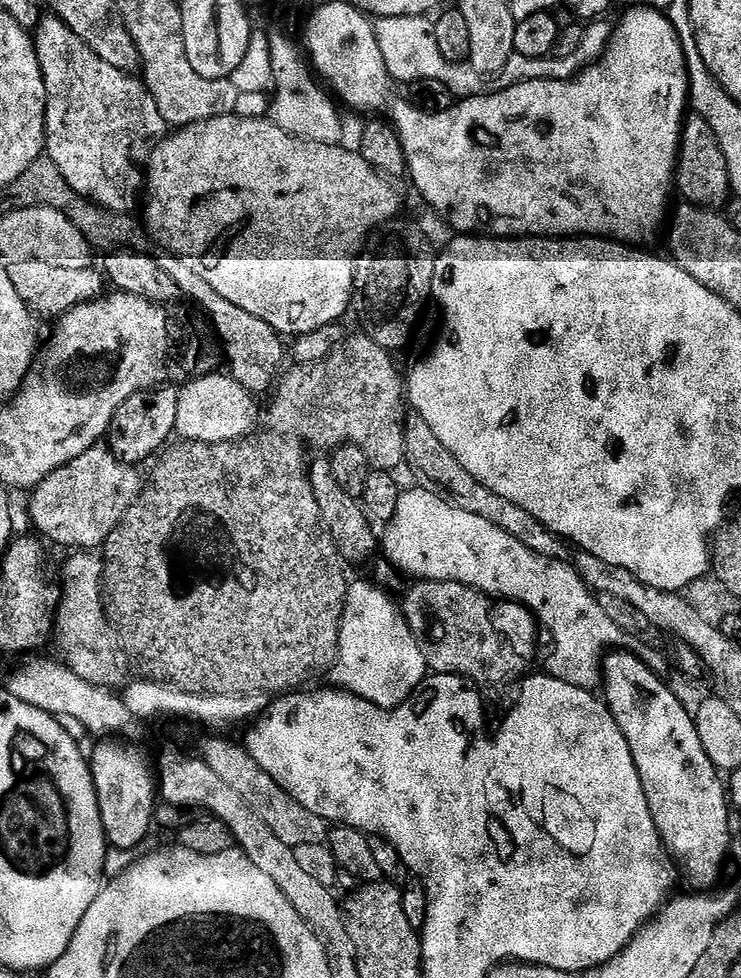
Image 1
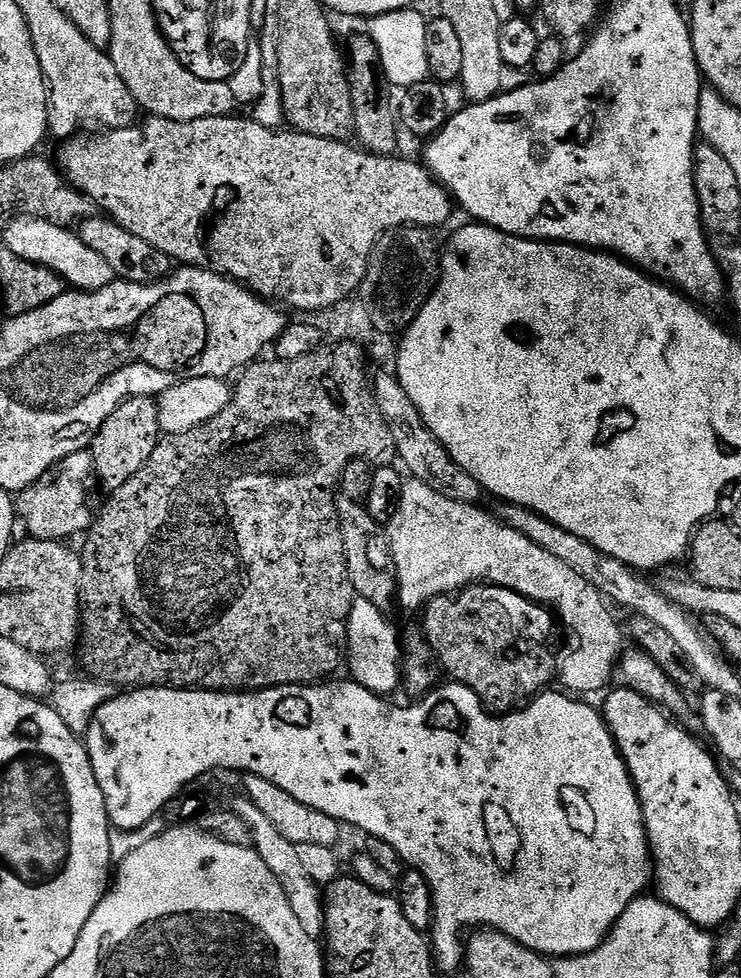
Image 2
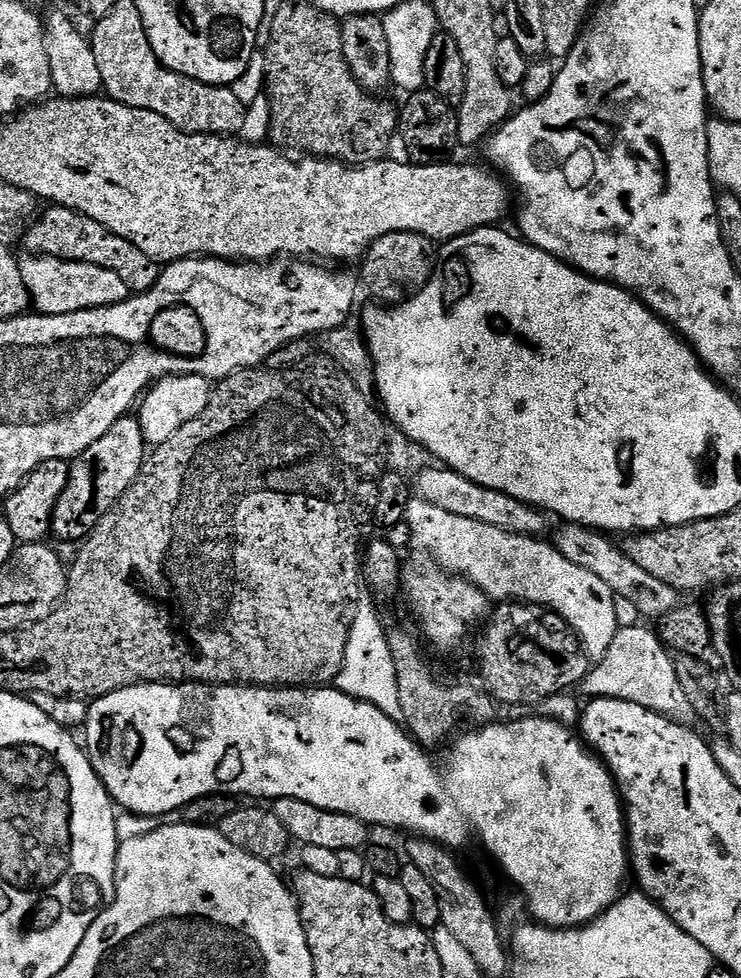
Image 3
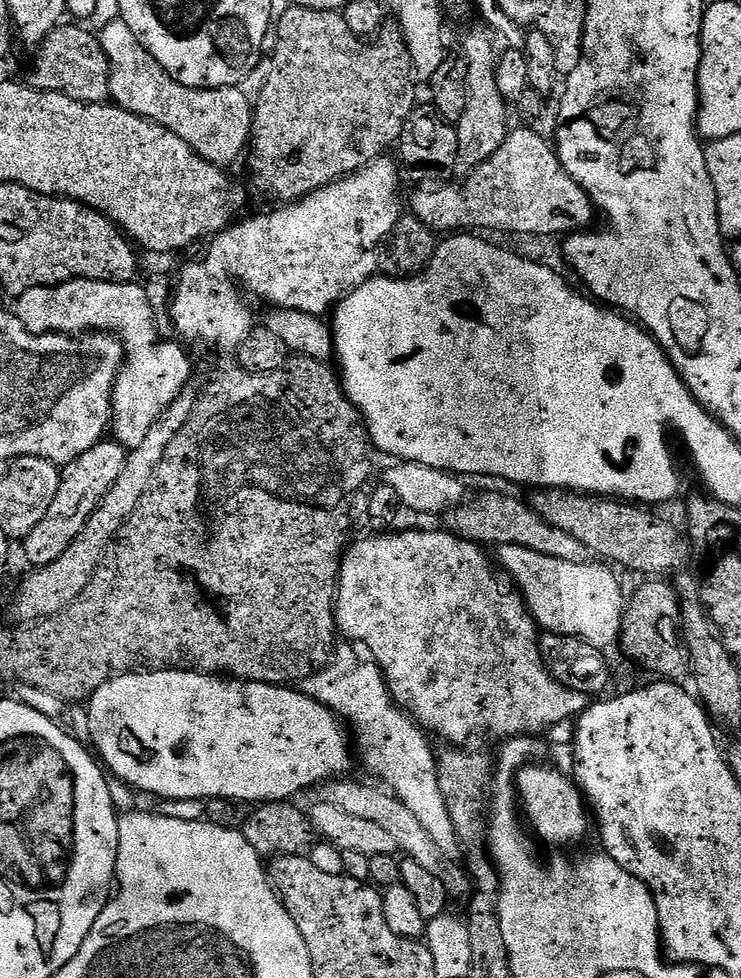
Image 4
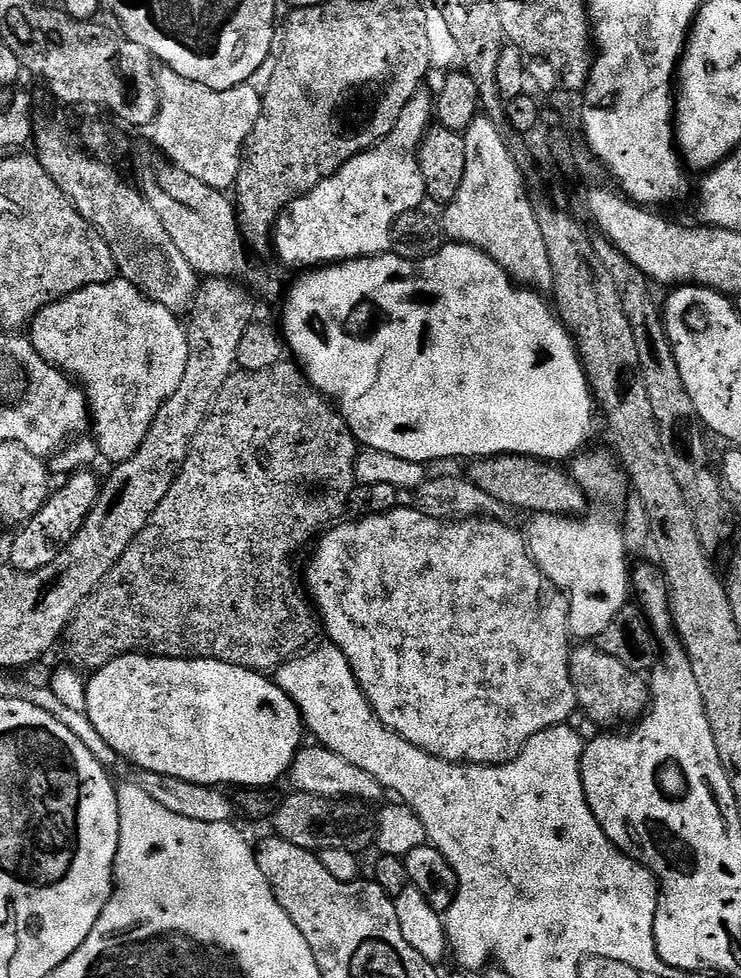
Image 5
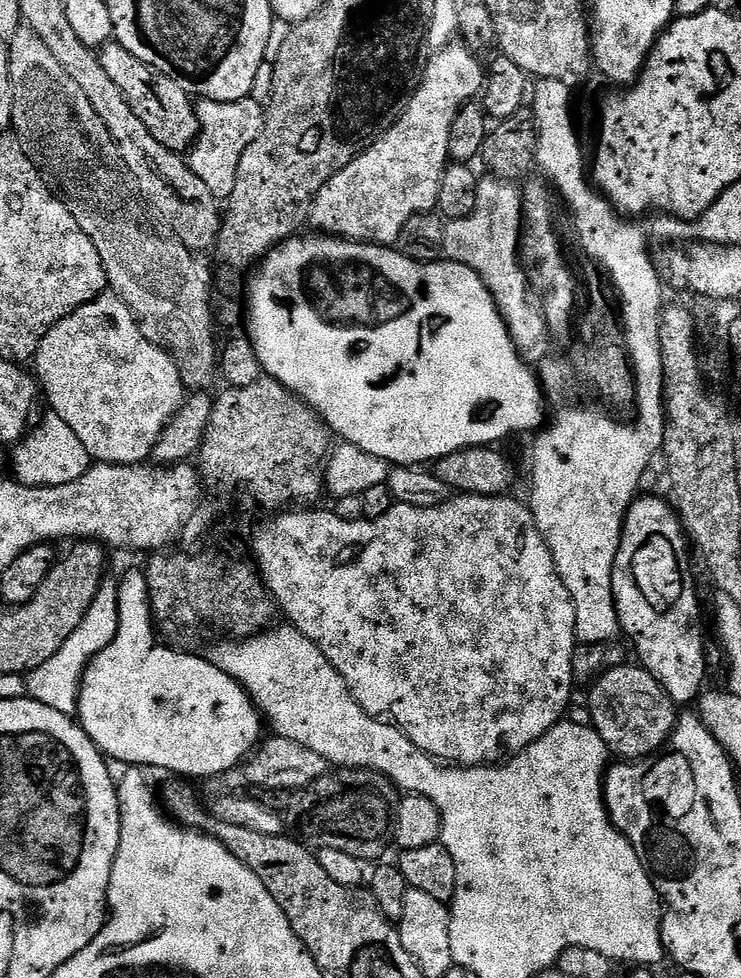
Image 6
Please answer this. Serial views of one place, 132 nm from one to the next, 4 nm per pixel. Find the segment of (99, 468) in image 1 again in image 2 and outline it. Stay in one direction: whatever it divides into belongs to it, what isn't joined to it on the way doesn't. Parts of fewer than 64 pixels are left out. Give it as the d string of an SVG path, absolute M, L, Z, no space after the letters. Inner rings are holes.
M85 450L75 452L66 457L60 464L57 464L52 471L47 472L41 480L34 482L25 492L19 493L15 501L19 523L29 537L34 540L59 540L61 542L71 541L71 536L87 533L94 523L94 508L88 505L88 491L94 488L94 469L92 466L91 451Z

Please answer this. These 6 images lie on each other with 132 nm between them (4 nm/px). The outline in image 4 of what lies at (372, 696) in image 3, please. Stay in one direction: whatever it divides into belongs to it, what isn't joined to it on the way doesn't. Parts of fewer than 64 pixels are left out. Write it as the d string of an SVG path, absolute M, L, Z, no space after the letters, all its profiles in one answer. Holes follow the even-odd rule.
M348 646L344 656L333 655L331 662L322 671L315 672L309 680L303 681L302 691L335 712L350 728L352 723L369 770L377 772L385 780L383 783L392 795L399 798L416 815L418 822L422 822L422 827L428 831L430 838L434 838L436 845L445 854L452 854L458 848L456 831L442 798L436 773L436 752L428 745L429 737L393 700L379 665L367 659L360 660L355 650L357 651L355 647Z

